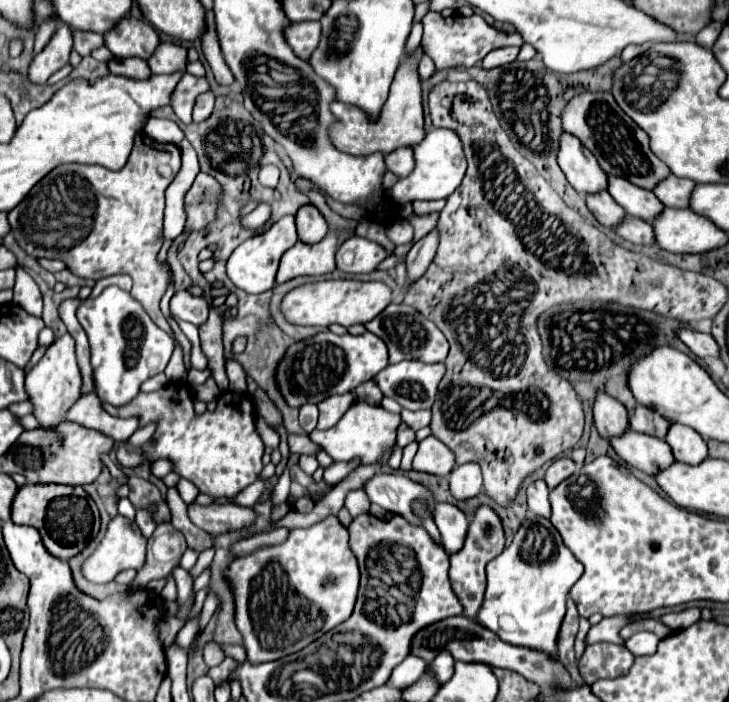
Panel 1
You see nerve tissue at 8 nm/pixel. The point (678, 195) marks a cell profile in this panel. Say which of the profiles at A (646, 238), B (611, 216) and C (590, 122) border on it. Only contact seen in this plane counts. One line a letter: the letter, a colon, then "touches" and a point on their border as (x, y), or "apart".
A: apart
B: apart
C: touches (662, 180)

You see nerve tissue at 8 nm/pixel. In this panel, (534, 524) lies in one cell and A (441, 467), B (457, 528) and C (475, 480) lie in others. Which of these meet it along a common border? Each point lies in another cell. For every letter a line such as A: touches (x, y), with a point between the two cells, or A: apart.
A: apart
B: apart
C: apart

